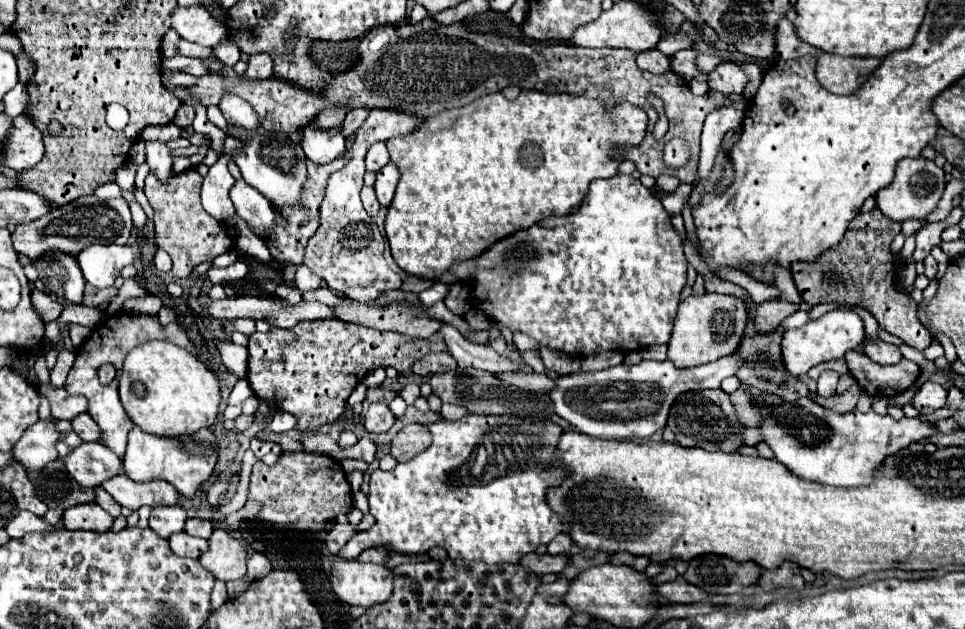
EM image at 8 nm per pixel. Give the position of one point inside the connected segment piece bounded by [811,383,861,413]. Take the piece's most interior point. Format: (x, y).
(846, 401)

